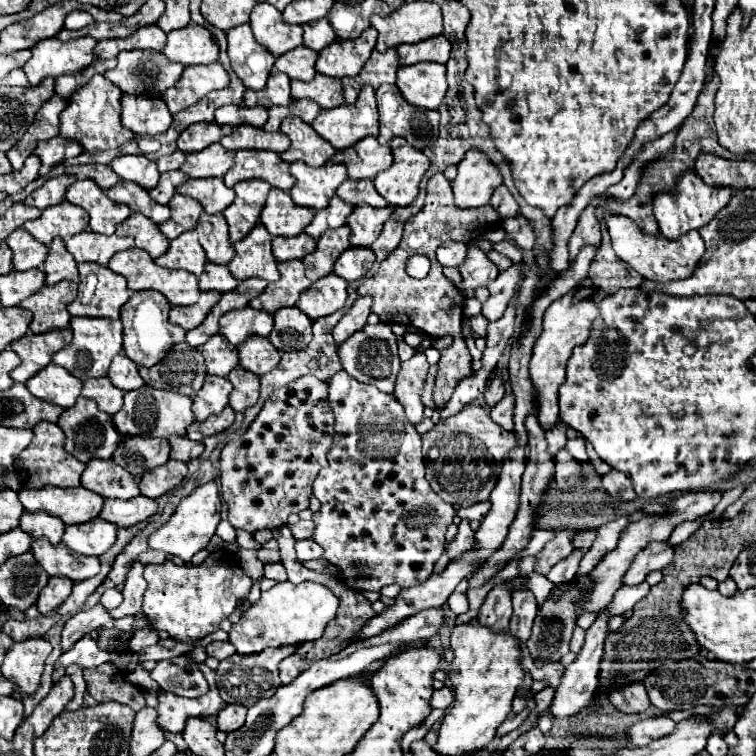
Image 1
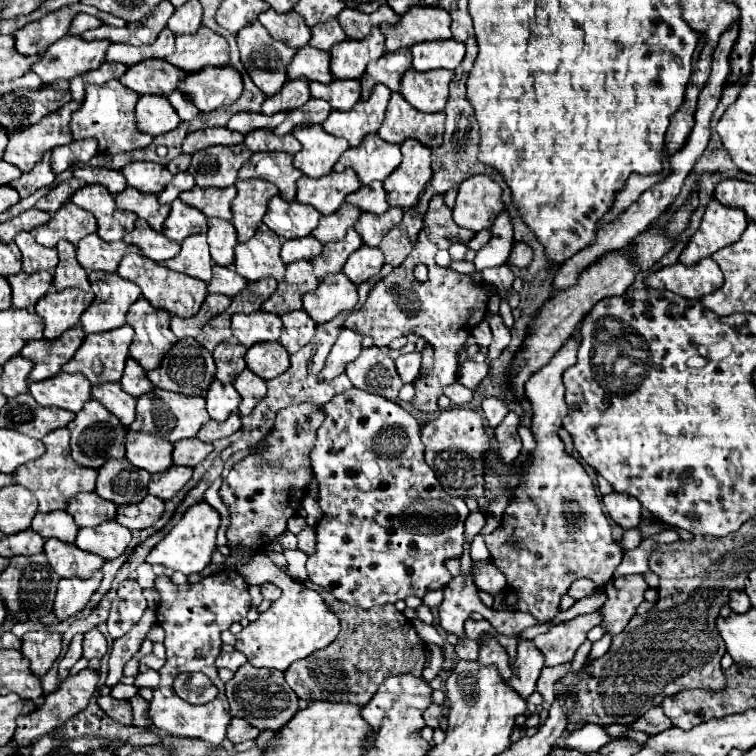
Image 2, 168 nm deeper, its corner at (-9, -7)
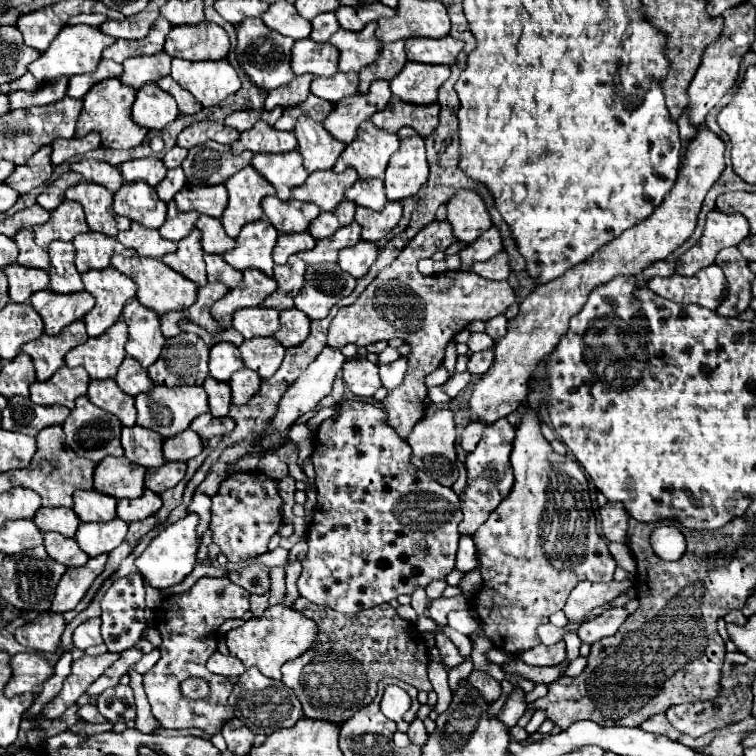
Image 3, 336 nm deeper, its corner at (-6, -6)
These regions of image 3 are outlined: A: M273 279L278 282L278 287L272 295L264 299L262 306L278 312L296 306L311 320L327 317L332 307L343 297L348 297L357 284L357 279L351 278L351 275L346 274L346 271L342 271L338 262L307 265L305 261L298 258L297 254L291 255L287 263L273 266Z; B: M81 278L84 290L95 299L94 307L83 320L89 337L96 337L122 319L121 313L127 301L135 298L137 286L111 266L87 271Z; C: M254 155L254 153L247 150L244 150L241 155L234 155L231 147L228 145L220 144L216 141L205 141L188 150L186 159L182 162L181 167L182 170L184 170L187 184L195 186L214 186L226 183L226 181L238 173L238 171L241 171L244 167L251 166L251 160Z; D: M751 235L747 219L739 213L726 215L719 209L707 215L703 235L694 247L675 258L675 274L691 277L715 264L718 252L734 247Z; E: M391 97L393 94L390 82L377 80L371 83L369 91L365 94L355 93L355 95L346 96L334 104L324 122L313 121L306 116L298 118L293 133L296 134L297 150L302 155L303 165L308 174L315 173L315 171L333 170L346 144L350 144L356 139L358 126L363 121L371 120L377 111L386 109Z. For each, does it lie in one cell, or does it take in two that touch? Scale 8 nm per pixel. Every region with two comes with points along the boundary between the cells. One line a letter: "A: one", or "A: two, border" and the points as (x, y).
A: two, border (307, 265), (305, 267), (303, 285), (293, 297), (295, 305)
B: one
C: one
D: one
E: two, border (323, 122), (323, 126), (334, 137), (345, 144)

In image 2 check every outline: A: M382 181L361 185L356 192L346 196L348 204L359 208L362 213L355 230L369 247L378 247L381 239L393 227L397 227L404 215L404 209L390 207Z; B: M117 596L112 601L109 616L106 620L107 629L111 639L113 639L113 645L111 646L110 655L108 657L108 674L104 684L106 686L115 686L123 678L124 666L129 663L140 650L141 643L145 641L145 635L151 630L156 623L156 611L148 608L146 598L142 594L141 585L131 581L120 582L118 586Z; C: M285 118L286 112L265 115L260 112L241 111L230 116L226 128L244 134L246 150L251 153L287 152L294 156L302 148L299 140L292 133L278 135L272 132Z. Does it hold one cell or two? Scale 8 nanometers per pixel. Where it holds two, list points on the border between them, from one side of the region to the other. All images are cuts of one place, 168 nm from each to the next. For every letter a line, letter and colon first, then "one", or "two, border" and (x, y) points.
A: two, border (389, 206), (381, 213), (362, 212)
B: two, border (147, 608), (129, 631), (113, 639)
C: two, border (271, 131), (268, 128), (257, 128), (248, 131), (244, 135)

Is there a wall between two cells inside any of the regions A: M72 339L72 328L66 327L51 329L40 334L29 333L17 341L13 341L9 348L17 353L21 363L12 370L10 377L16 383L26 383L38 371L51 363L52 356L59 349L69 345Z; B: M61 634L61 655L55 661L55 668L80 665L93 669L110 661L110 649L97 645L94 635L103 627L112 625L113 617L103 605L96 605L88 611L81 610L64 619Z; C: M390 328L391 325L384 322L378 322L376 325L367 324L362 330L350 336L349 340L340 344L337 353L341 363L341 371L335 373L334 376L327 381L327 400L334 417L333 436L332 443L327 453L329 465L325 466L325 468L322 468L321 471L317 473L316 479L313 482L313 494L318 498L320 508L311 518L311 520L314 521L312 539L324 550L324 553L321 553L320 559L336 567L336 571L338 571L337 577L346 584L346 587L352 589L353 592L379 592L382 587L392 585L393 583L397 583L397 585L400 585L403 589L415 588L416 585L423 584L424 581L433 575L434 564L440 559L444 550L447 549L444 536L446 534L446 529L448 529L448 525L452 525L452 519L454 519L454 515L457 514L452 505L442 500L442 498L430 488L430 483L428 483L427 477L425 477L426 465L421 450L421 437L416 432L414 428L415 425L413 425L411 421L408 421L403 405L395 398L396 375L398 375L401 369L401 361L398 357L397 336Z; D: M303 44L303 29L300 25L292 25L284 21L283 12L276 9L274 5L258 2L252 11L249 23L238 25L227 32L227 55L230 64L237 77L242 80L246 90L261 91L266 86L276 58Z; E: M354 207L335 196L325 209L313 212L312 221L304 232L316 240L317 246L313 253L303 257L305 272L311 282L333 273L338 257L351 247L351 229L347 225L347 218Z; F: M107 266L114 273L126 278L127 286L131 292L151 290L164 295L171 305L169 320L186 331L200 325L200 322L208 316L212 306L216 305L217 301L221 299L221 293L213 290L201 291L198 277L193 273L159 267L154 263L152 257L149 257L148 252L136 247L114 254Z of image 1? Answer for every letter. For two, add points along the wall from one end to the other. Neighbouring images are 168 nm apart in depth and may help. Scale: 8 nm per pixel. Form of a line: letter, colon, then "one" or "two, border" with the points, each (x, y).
A: one
B: two, border (93, 635), (89, 633), (82, 636), (69, 649), (61, 652)
C: two, border (341, 370), (361, 383), (371, 384), (382, 392), (394, 396)
D: two, border (249, 23), (255, 39), (275, 58)
E: two, border (346, 224), (328, 229), (317, 240)
F: two, border (201, 291), (198, 299), (192, 304), (171, 306)

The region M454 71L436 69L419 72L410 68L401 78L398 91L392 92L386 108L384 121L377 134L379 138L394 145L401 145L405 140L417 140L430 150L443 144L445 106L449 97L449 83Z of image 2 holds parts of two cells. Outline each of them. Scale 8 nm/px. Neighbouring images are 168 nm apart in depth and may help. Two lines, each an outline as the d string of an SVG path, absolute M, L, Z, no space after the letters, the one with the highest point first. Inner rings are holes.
M410 68L401 78L399 92L413 108L425 113L445 110L449 97L449 83L454 71L436 69L419 72Z
M399 91L391 93L384 121L377 134L379 138L394 145L405 140L417 140L430 150L443 144L445 111L425 113L413 108Z

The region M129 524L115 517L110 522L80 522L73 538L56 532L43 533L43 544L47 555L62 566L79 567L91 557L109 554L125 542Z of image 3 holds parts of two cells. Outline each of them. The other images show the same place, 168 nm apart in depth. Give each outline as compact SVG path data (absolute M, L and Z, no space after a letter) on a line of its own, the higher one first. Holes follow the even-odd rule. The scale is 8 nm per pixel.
M118 517L106 523L80 522L73 539L91 558L100 554L109 554L119 547L125 542L128 531L129 524Z
M56 532L43 533L43 544L47 555L66 568L82 566L91 559L80 549L76 540Z

